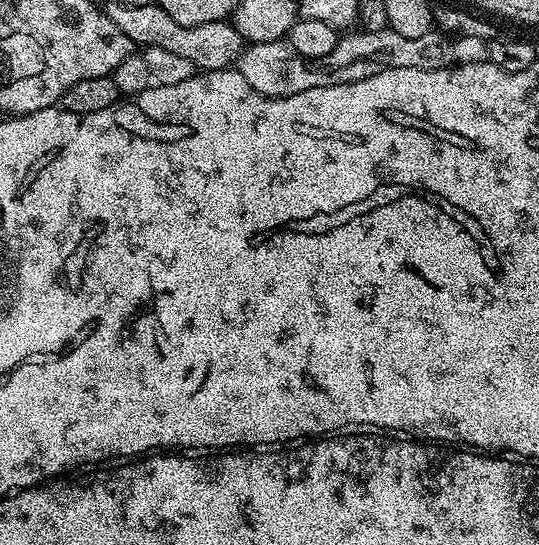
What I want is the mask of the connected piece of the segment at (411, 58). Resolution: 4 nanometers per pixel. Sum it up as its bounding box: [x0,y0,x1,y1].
[238,30,488,98]

